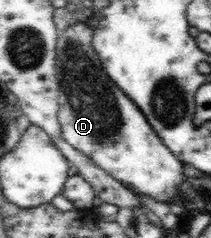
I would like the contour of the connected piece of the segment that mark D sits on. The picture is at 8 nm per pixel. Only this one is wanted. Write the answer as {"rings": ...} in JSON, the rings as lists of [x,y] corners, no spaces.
{"rings":[[[79,21],[79,24],[70,24],[65,30],[58,31],[56,42],[56,71],[58,74],[58,114],[57,119],[61,123],[61,137],[67,143],[89,156],[97,167],[101,167],[110,176],[113,176],[122,185],[131,185],[139,193],[149,195],[159,202],[166,202],[171,208],[181,208],[182,202],[174,202],[175,196],[179,196],[179,186],[183,184],[182,163],[167,149],[163,139],[155,133],[143,111],[133,103],[133,100],[123,93],[107,76],[99,55],[91,45],[93,29],[87,22]]]}

